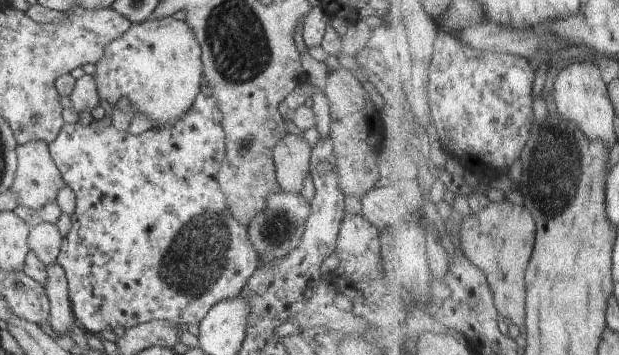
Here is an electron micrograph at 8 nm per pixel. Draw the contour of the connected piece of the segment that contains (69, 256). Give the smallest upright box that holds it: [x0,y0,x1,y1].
[48,77,259,336]

